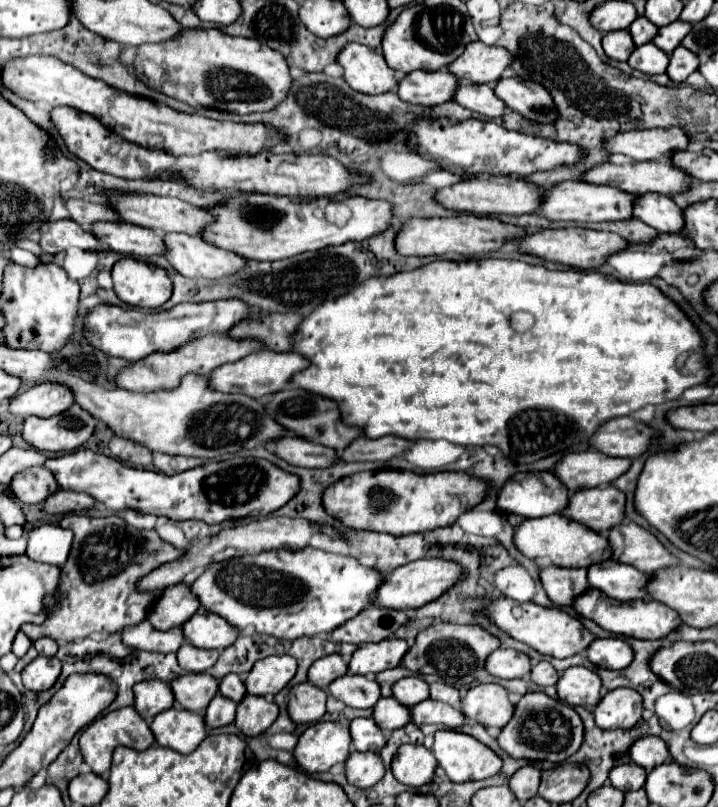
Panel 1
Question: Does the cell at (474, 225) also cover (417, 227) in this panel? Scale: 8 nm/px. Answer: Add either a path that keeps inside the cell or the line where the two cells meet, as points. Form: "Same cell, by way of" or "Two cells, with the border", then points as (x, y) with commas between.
Same cell, by way of (446, 238)

